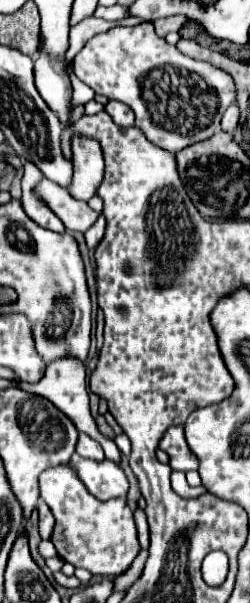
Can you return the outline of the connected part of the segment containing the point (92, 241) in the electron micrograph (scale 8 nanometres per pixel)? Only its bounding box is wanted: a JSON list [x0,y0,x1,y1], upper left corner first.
[84,216,104,248]

